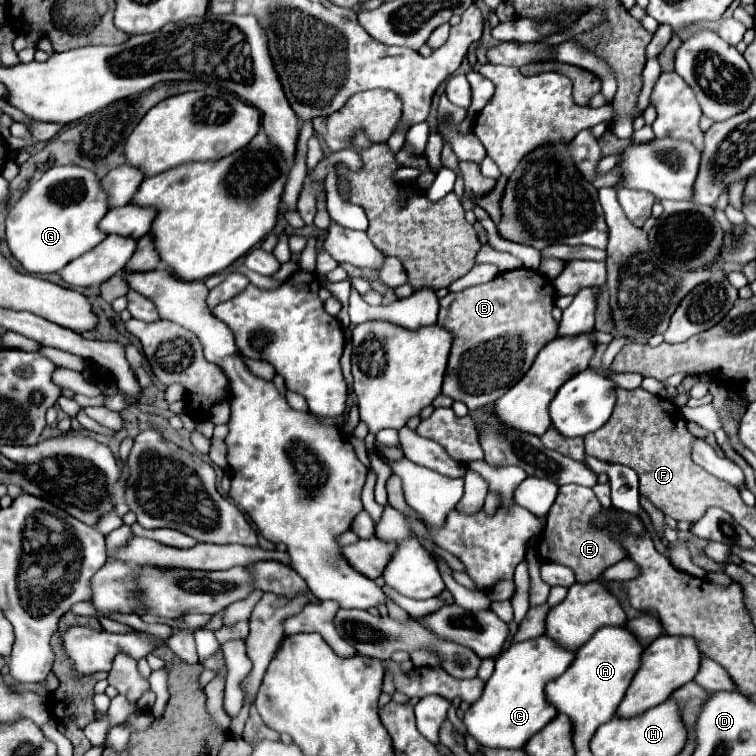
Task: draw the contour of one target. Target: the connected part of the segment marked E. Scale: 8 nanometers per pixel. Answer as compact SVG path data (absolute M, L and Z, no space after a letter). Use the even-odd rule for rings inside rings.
M562 485L548 513L548 523L536 543L538 559L542 563L552 561L552 563L560 563L560 565L574 569L578 583L588 583L588 581L598 579L610 565L626 557L626 549L622 547L618 539L610 537L606 529L592 527L594 517L604 511L606 509L598 503L592 489L580 487L580 485Z

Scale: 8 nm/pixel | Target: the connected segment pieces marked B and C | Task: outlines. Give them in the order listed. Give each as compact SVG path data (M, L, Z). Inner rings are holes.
M512 269L484 285L474 285L440 299L438 325L454 333L442 393L478 409L502 397L532 367L538 351L556 337L558 321L552 317L556 301L552 281L534 269Z
M540 635L532 641L512 643L498 659L492 677L486 681L482 697L466 711L464 723L468 733L482 747L520 749L528 739L546 727L556 715L556 707L548 703L544 687L548 681L560 677L574 661L574 651L560 647L556 641Z

